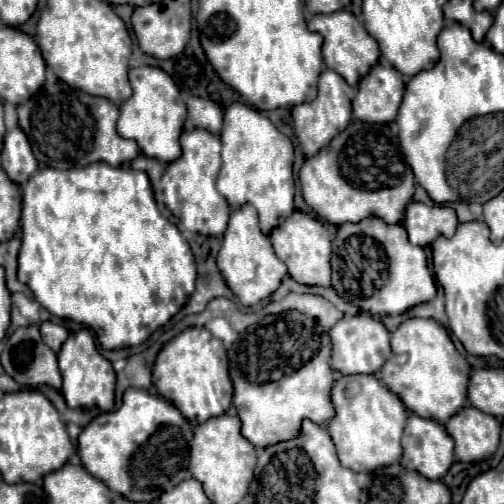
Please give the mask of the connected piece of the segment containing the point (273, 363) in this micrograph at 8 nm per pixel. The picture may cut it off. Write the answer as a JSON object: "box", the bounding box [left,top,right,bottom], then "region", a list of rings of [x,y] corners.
{"box":[183,293,343,447],"region":[[[289,293],[281,301],[267,303],[259,313],[241,313],[233,301],[215,297],[209,301],[205,311],[187,315],[183,323],[187,327],[201,327],[213,317],[227,319],[237,333],[245,331],[251,325],[229,349],[229,373],[235,387],[233,405],[237,407],[239,419],[243,423],[241,433],[245,435],[245,439],[249,439],[255,447],[267,447],[297,435],[297,427],[301,427],[303,419],[311,419],[313,423],[321,425],[333,417],[333,405],[329,399],[329,391],[333,385],[333,371],[329,365],[331,343],[327,333],[319,333],[317,323],[313,323],[311,319],[315,317],[325,329],[329,329],[343,317],[343,313],[337,311],[327,299],[317,297],[315,301],[315,295]]]}

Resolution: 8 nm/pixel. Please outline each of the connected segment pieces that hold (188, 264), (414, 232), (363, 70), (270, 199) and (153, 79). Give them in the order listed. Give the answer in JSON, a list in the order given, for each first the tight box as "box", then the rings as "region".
[{"box":[17,161,195,349],"region":[[[105,161],[91,163],[87,167],[75,167],[67,171],[51,169],[45,167],[37,171],[25,185],[23,185],[23,213],[21,213],[21,253],[19,253],[19,269],[17,269],[17,279],[21,283],[27,283],[29,289],[33,291],[35,299],[55,317],[59,319],[73,319],[77,323],[85,323],[93,329],[99,345],[103,349],[123,349],[131,345],[141,345],[157,327],[165,325],[189,299],[189,295],[195,289],[195,257],[189,247],[189,243],[183,239],[179,229],[167,221],[161,211],[157,209],[157,203],[153,199],[153,189],[149,183],[149,177],[145,171],[135,171],[135,169],[123,169],[123,167],[111,167]]]},{"box":[403,201,459,247],"region":[[[411,201],[405,209],[405,221],[403,221],[409,241],[419,247],[427,247],[433,243],[433,239],[451,237],[459,225],[457,215],[451,207],[445,205],[425,205]]]},{"box":[307,11,379,87],"region":[[[349,11],[315,15],[307,27],[309,27],[309,31],[317,31],[323,35],[323,61],[325,61],[325,65],[329,69],[337,71],[351,87],[355,87],[359,83],[359,79],[369,73],[369,67],[373,67],[379,59],[377,41],[365,31],[365,27]]]},{"box":[217,103,295,233],"region":[[[231,103],[225,109],[223,131],[223,167],[219,173],[217,189],[235,209],[237,205],[251,203],[259,213],[259,225],[263,233],[269,233],[281,219],[287,219],[294,208],[295,181],[293,179],[294,149],[291,139],[281,133],[269,117],[245,103]]]},{"box":[117,67,185,161],"region":[[[135,67],[129,71],[129,81],[133,87],[133,95],[121,105],[121,117],[117,121],[117,133],[125,139],[137,141],[143,155],[155,157],[159,161],[173,161],[181,155],[179,135],[183,131],[185,121],[185,103],[179,95],[173,79],[159,67]]]}]

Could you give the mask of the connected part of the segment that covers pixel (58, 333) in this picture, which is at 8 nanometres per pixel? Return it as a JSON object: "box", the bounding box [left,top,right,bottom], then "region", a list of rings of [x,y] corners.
{"box":[39,321,69,353],"region":[[[43,321],[43,323],[39,325],[39,329],[41,329],[43,341],[45,341],[49,347],[53,347],[55,353],[59,351],[61,343],[63,343],[63,341],[67,339],[67,335],[69,335],[69,331],[67,331],[63,325],[53,323],[53,321]]]}

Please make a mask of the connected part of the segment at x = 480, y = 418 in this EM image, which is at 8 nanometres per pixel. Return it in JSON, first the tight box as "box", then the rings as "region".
{"box":[445,405,501,461],"region":[[[465,405],[459,409],[445,423],[445,429],[455,441],[457,461],[481,461],[497,451],[501,423],[493,415],[477,411],[477,407]]]}

